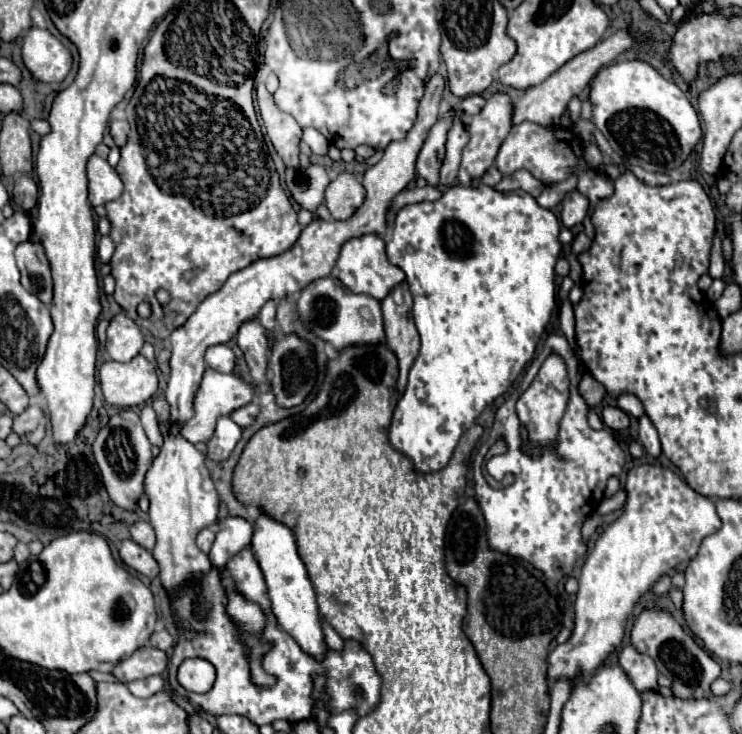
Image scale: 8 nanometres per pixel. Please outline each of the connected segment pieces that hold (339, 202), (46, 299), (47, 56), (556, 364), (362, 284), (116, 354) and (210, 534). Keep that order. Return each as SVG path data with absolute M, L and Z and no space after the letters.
M341 172L325 190L325 204L335 220L347 220L363 204L363 184L349 172Z
M31 240L21 242L15 250L15 258L21 272L23 288L35 294L45 306L49 306L53 300L53 280L43 246Z
M31 28L23 40L21 52L33 78L41 82L61 82L73 66L69 48L65 48L49 30Z
M557 354L550 355L543 362L543 366L541 366L539 374L535 376L535 380L531 382L531 386L517 400L517 414L519 414L521 424L527 428L529 446L547 448L551 442L555 442L555 438L559 434L559 422L567 408L569 387L570 382L564 360Z
M363 234L359 238L351 238L343 244L339 260L337 260L337 278L357 294L369 294L377 300L383 300L397 284L405 280L401 268L393 266L385 254L385 240L377 234Z
M117 314L109 328L107 328L107 342L105 350L115 362L129 362L139 354L143 348L143 334L139 326L127 316L127 314Z
M209 528L201 530L199 536L197 536L197 546L199 546L199 550L205 552L205 554L209 554L213 540L215 540L215 532L213 532L213 530L209 530Z

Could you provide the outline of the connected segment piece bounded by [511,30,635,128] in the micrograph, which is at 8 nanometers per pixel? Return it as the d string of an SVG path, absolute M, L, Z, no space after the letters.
M619 30L611 38L597 43L595 48L591 48L587 52L581 52L579 56L575 56L573 60L569 60L555 74L551 74L547 80L543 80L541 84L525 90L523 98L519 96L519 98L513 100L513 116L511 116L513 124L521 124L523 120L529 120L529 122L537 122L537 124L547 126L547 128L557 128L561 124L559 122L561 114L565 112L567 102L571 100L571 96L579 94L591 82L591 78L601 70L601 66L609 64L617 54L621 54L627 48L631 48L633 44L635 44L633 36L627 30Z

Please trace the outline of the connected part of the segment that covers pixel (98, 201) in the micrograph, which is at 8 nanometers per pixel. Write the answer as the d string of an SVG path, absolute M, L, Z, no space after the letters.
M93 154L87 162L87 178L89 178L89 202L91 206L103 206L123 192L123 182L119 174L109 166L107 160Z

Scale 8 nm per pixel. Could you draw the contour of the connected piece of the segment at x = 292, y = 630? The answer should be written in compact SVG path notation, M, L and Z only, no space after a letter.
M259 514L255 522L255 534L251 540L251 548L257 556L257 562L263 570L267 588L269 588L269 600L271 600L271 612L275 614L279 626L293 636L293 640L301 646L303 652L311 654L315 660L323 660L327 656L327 642L321 628L321 614L315 598L315 590L311 586L311 580L307 576L305 564L301 562L297 554L297 544L293 532L283 526L281 522L275 522L267 514Z

